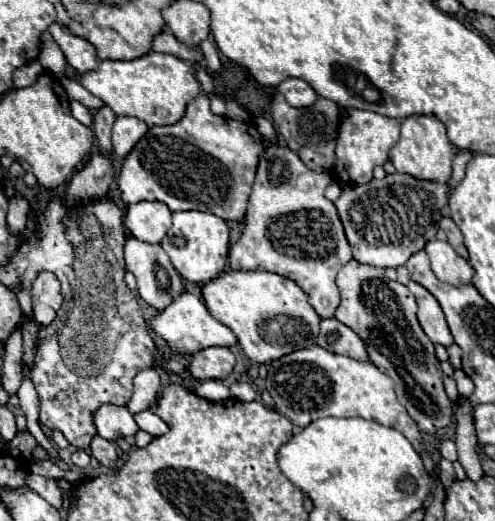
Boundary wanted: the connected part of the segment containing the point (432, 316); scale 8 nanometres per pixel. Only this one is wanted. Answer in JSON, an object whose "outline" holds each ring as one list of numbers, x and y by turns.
{"outline":[[408,282,408,290,416,296,418,320,420,320,422,330,426,332,426,336,434,344,450,346,454,340,452,340,452,334,448,330,448,324,446,324,446,318,444,318,444,312,440,308,438,300,418,282]]}

